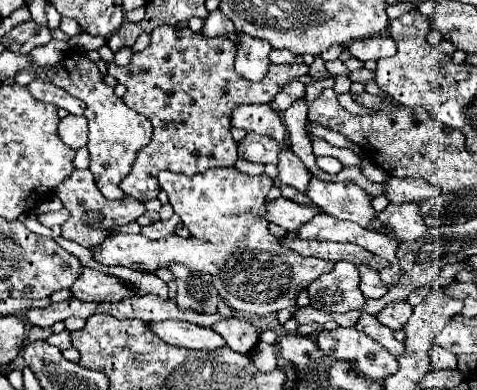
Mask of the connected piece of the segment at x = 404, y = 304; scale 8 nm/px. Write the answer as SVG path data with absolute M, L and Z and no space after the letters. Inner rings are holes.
M397 301L397 303L389 303L385 309L381 309L377 313L377 319L387 325L389 329L403 329L403 325L407 323L409 315L411 315L411 305L409 301Z

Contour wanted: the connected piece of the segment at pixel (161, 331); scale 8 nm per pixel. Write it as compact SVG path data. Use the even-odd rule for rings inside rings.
M159 321L151 323L151 329L165 339L165 343L185 349L221 349L227 347L225 339L217 337L217 333L211 327L199 327L191 325L187 321Z

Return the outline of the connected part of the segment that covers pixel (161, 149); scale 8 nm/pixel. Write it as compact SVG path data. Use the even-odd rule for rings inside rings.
M159 25L159 27L153 29L153 33L151 33L151 45L149 45L145 51L135 53L133 59L131 59L131 63L129 63L127 67L119 67L119 65L115 65L115 63L109 63L109 65L107 65L109 75L113 75L119 83L123 83L123 85L127 87L127 93L125 93L125 97L123 97L125 105L131 107L131 109L137 111L137 113L143 113L143 115L153 123L153 137L151 137L149 145L145 145L145 147L137 153L137 157L135 157L135 161L133 161L133 167L131 167L131 173L121 181L121 189L123 189L125 195L137 197L137 199L143 201L143 203L149 201L149 199L155 199L157 193L159 193L157 173L159 173L161 169L179 171L179 173L185 173L185 175L195 175L195 173L203 173L203 171L207 171L207 169L211 169L211 167L231 167L231 165L235 165L235 159L237 159L237 143L235 143L235 139L233 139L233 135L231 135L231 113L233 113L233 109L239 107L239 105L247 105L247 103L271 103L271 99L277 95L277 91L283 89L283 85L287 85L291 79L299 79L301 75L307 75L307 73L309 73L309 67L307 67L305 63L303 63L303 65L299 65L299 63L293 63L293 65L271 65L271 67L269 67L269 73L265 75L263 81L251 83L251 81L245 81L243 77L239 77L239 75L235 73L235 67L233 67L235 51L237 51L237 49L235 49L235 45L233 45L229 39L225 39L225 41L221 41L221 37L207 39L207 37L201 37L201 33L193 33L189 27L179 29L179 27L175 27L175 25Z

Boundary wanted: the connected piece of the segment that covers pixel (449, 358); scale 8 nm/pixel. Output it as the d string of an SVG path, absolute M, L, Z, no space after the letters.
M433 345L429 351L431 359L431 371L460 371L458 369L457 356L445 351L439 345Z

